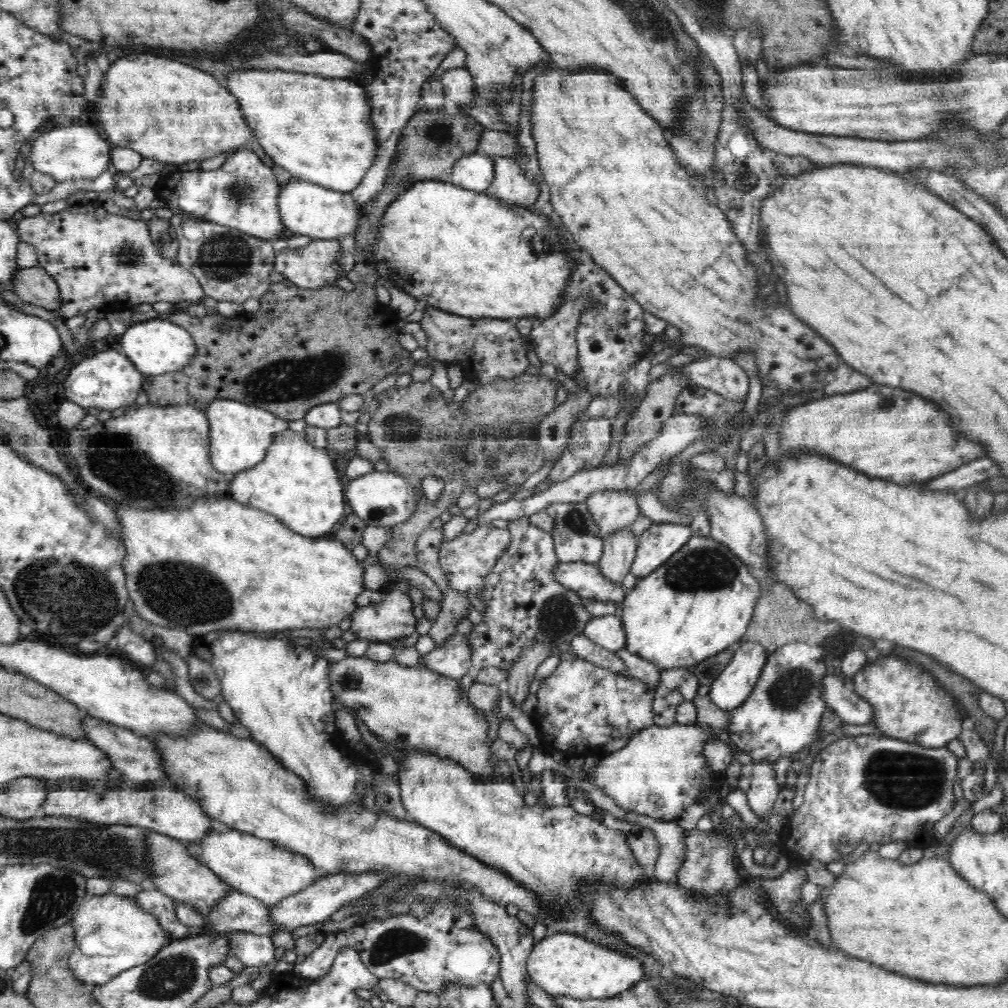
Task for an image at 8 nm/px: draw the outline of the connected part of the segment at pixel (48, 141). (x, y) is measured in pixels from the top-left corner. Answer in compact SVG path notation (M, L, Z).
M90 119L75 121L70 126L53 127L30 142L30 160L37 172L50 175L56 183L68 180L94 179L111 170L110 142L106 142Z

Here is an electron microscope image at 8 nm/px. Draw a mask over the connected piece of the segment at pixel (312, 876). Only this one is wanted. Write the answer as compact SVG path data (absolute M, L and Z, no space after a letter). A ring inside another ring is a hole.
M230 827L227 832L208 830L199 839L186 843L185 848L189 856L198 860L199 864L206 865L227 885L261 900L268 908L282 902L290 894L312 886L320 876L314 863L306 860L306 857L280 848L271 840L258 838L257 835L234 827Z

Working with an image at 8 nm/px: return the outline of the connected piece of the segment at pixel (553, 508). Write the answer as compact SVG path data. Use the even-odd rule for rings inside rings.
M552 502L546 506L544 512L554 520L551 531L554 541L554 549L557 552L560 564L570 562L598 564L604 556L604 540L601 536L601 528L594 523L593 515L587 509L586 502Z

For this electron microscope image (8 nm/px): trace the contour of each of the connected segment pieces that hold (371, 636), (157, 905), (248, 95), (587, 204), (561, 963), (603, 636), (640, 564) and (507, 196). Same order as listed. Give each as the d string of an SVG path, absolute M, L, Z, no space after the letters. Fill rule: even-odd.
M390 588L382 589L382 602L380 604L372 604L358 608L349 620L349 625L356 638L367 638L371 643L380 642L388 643L395 638L408 637L415 631L418 619L414 614L416 607L415 600L405 592L400 590L390 590Z
M148 886L144 892L132 896L146 911L153 914L161 927L171 938L186 938L190 934L189 926L182 924L175 913L175 899L158 889Z
M244 70L244 72L234 72L226 78L226 82L230 82L230 90L234 90L234 94L238 94L238 98L242 98L242 110L246 110L246 118L250 118L250 126L254 126L254 130L258 130L258 144L262 146L264 152L272 158L275 165L282 166L284 170L288 170L292 177L299 181L312 182L315 185L324 186L326 189L336 190L338 192L352 193L365 180L366 173L374 166L378 158L377 133L373 126L373 109L368 107L368 98L363 86L355 84L348 79L342 78L323 78L316 74L303 74L300 72L286 72L286 70Z
M555 68L550 73L541 74L536 78L532 92L532 110L530 112L530 120L532 122L531 134L536 143L537 159L539 162L544 182L550 190L549 209L561 219L564 230L569 234L572 242L582 250L588 253L593 261L601 266L628 294L632 295L635 301L638 301L646 312L658 317L668 324L676 326L682 330L682 340L686 344L692 346L700 346L709 356L718 356L728 358L732 352L740 352L740 350L754 350L756 352L756 360L758 360L758 368L760 368L760 376L764 386L774 384L778 391L790 390L790 392L810 392L816 390L815 399L832 396L832 394L844 394L844 392L854 392L854 390L862 390L868 388L872 382L862 376L860 372L852 370L850 366L846 366L842 362L842 358L836 354L836 350L822 340L818 334L812 334L812 330L808 326L804 326L796 316L790 314L790 310L786 306L764 306L762 298L758 296L758 276L754 272L754 268L750 264L746 264L746 252L740 246L738 238L732 232L733 226L726 218L726 214L722 214L718 203L714 197L708 197L708 185L703 176L699 176L697 172L684 165L680 158L677 158L674 147L670 145L665 137L664 129L648 115L642 106L638 105L636 98L626 92L622 84L610 75L598 73L598 71L585 71L584 73L567 73L566 70ZM754 310L754 328L742 328L740 320L744 316L748 316Z
M564 931L545 936L534 945L527 958L527 973L531 981L550 997L562 994L574 999L605 1000L633 988L644 978L646 971L634 957Z
M618 614L592 617L585 626L584 635L612 653L625 647L626 633Z
M653 523L639 538L631 572L637 578L658 570L690 541L693 530L685 523Z
M512 157L494 158L496 178L485 191L492 198L500 198L506 203L516 203L530 207L536 202L540 187L527 178L521 163Z

